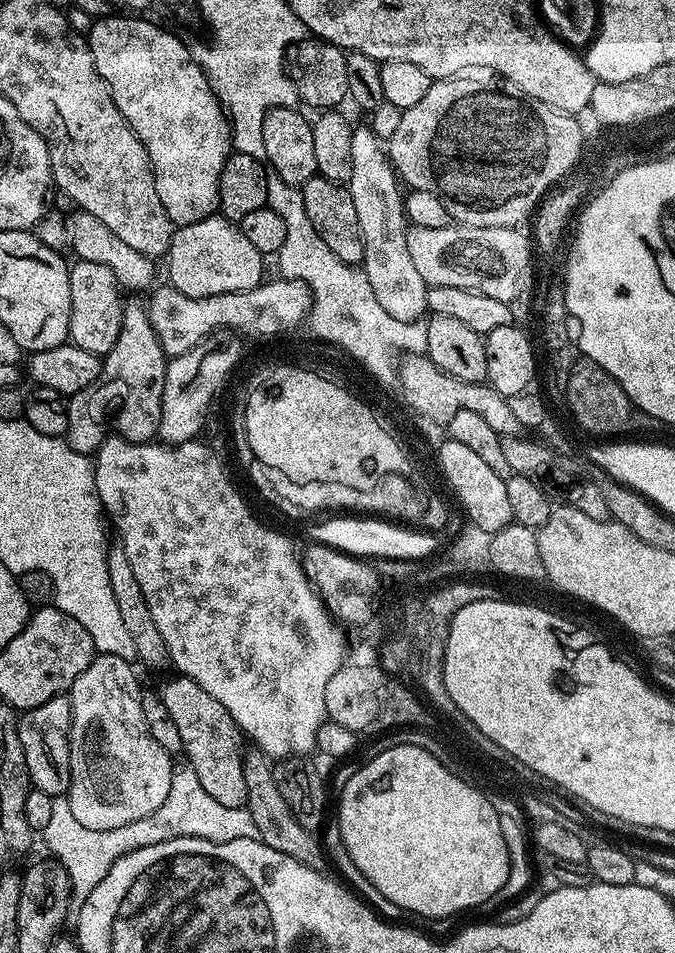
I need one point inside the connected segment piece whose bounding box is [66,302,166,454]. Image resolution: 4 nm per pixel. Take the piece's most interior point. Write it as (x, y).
(130, 402)

